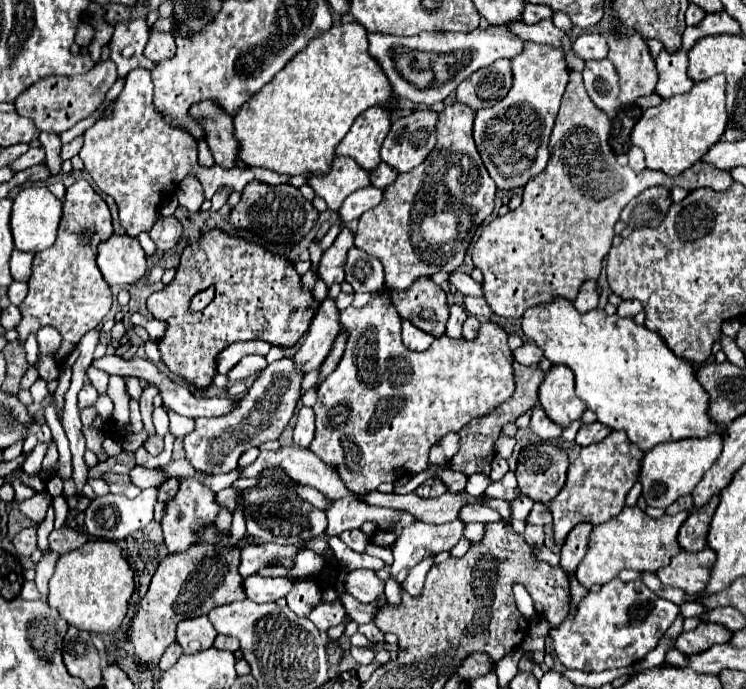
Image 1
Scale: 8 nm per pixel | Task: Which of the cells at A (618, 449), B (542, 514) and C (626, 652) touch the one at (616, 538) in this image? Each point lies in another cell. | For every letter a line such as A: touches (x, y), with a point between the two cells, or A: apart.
A: touches (610, 519)
B: apart
C: touches (609, 581)

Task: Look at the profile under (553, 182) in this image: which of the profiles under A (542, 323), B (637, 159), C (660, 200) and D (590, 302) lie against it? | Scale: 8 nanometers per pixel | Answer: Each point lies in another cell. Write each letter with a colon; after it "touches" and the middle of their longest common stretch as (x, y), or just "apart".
A: touches (547, 302)
B: touches (635, 170)
C: touches (640, 193)
D: touches (580, 287)

